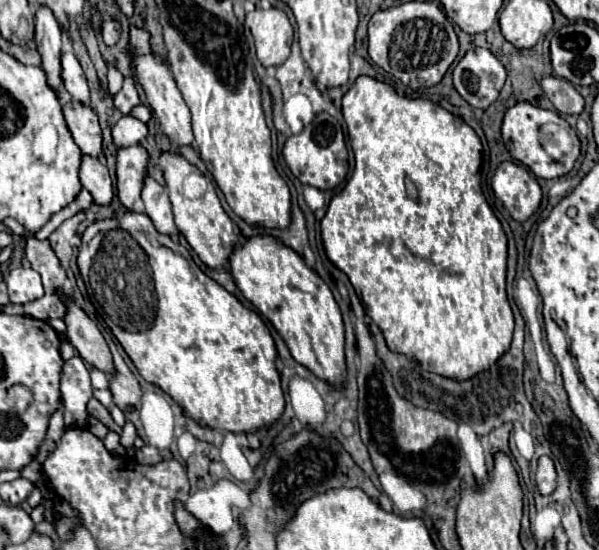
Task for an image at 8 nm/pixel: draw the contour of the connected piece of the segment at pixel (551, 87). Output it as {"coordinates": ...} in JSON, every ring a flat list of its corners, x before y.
{"coordinates":[[549,75,541,79,541,87,561,115,579,117,579,113,583,111,583,97,569,81]]}

